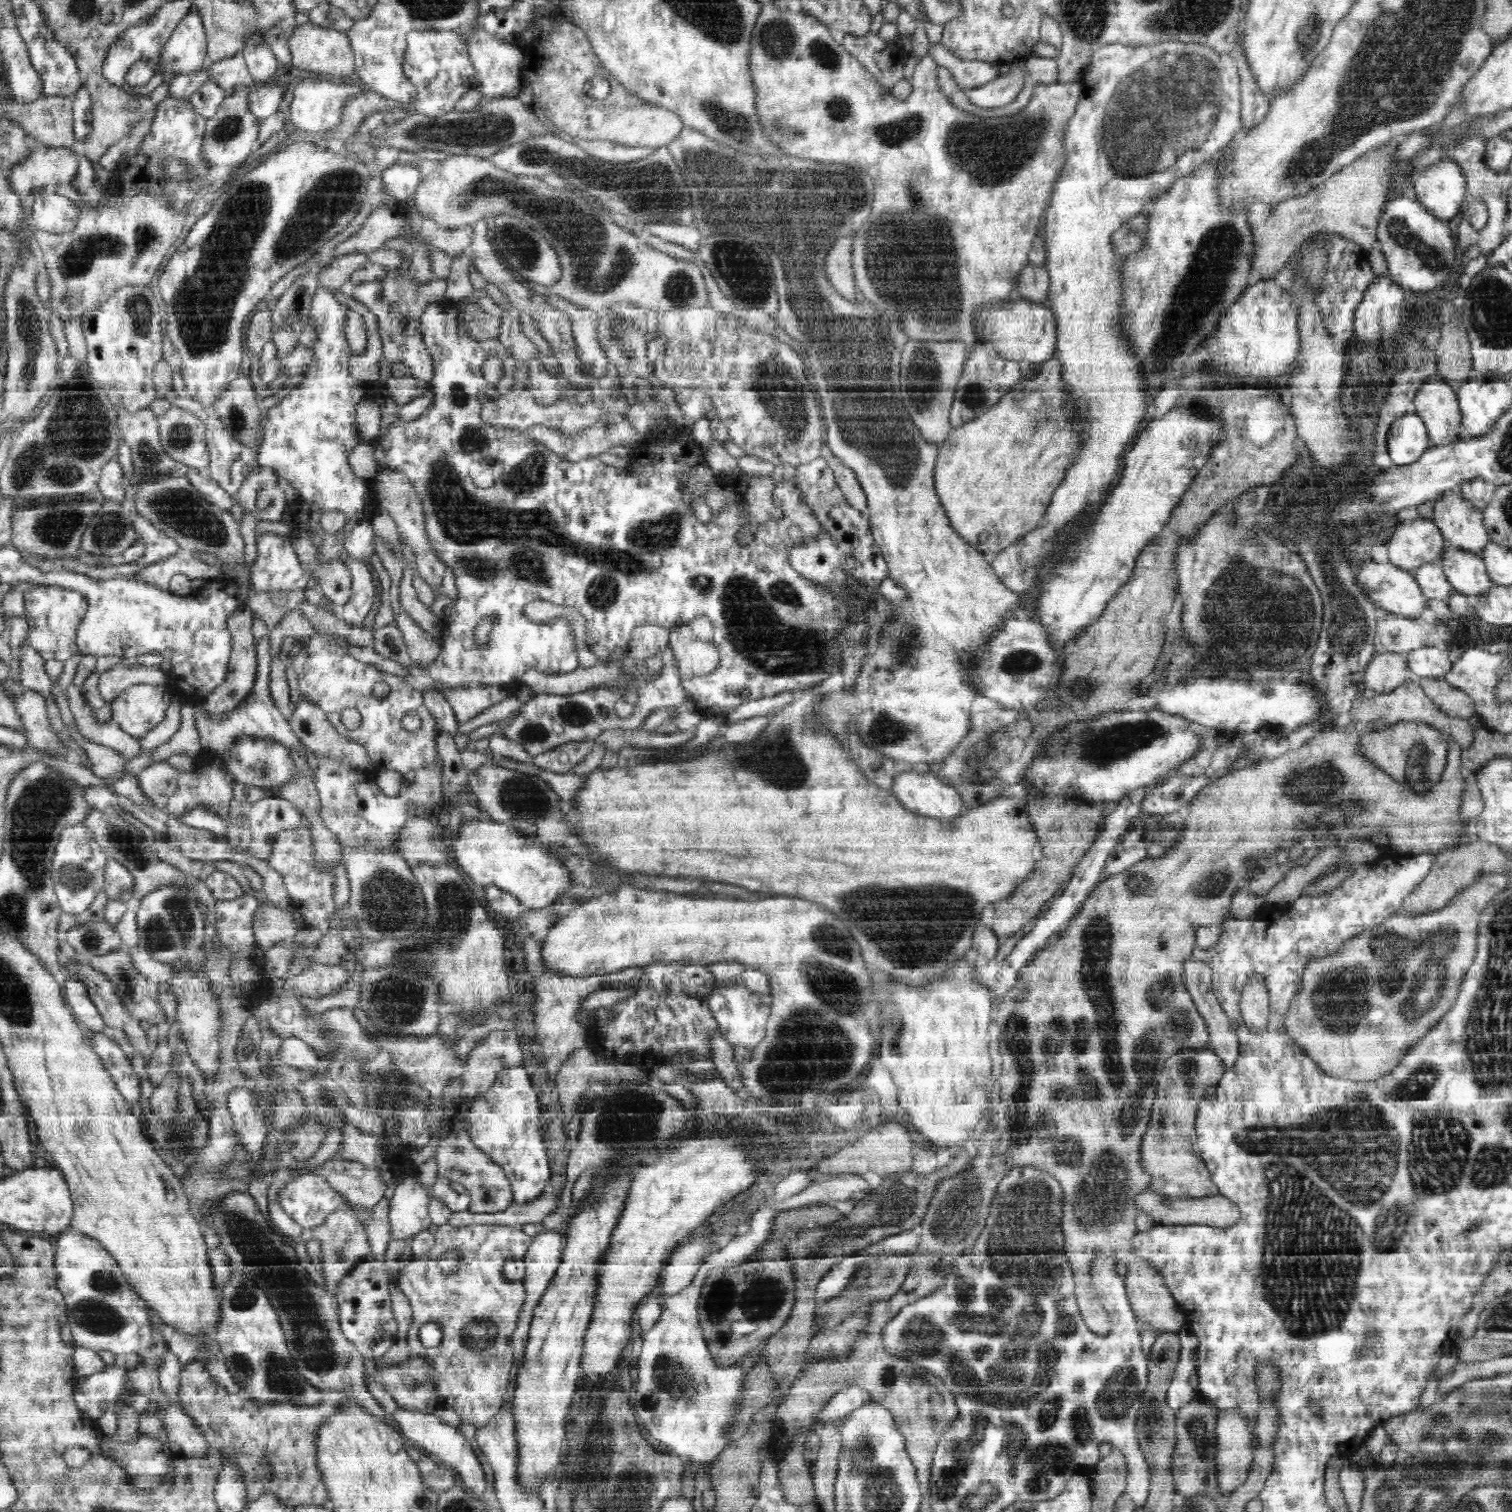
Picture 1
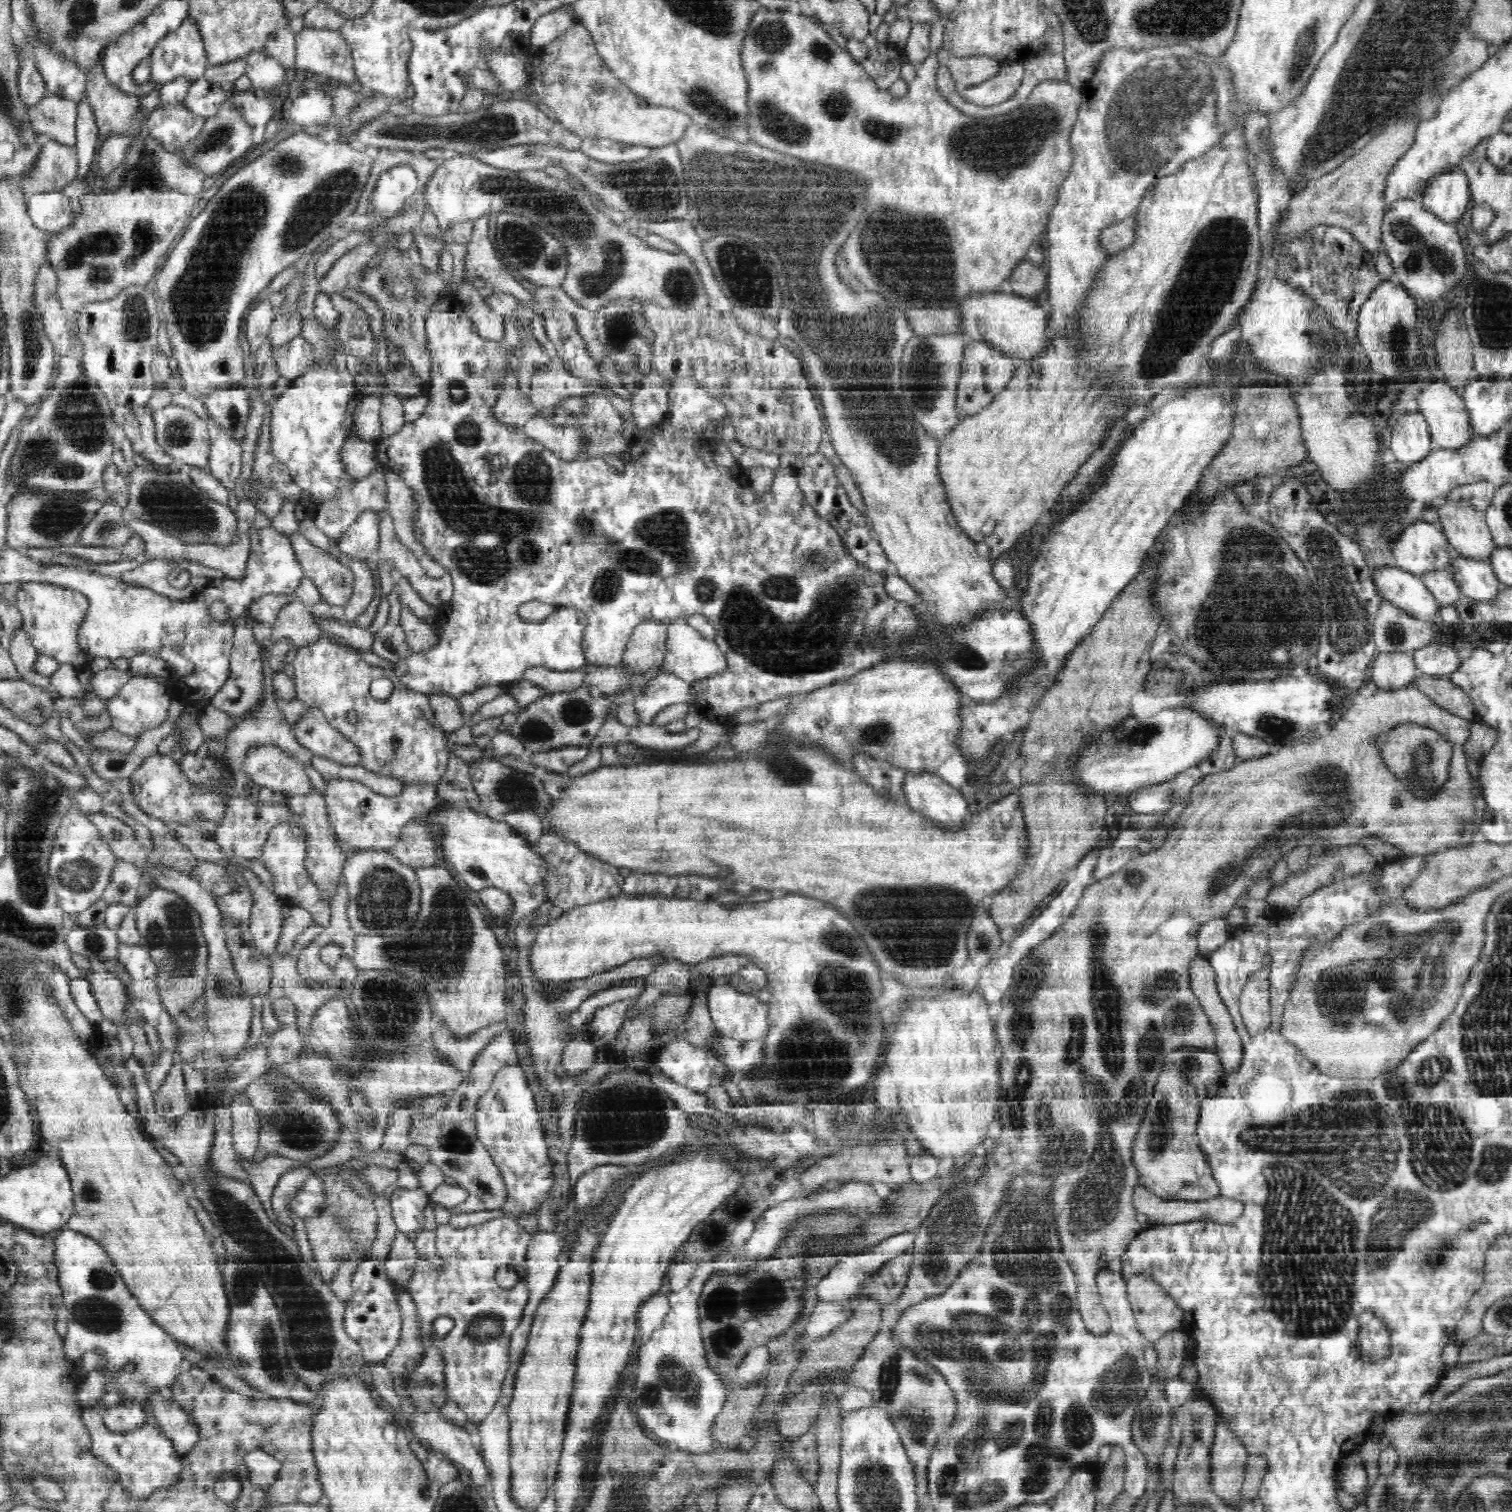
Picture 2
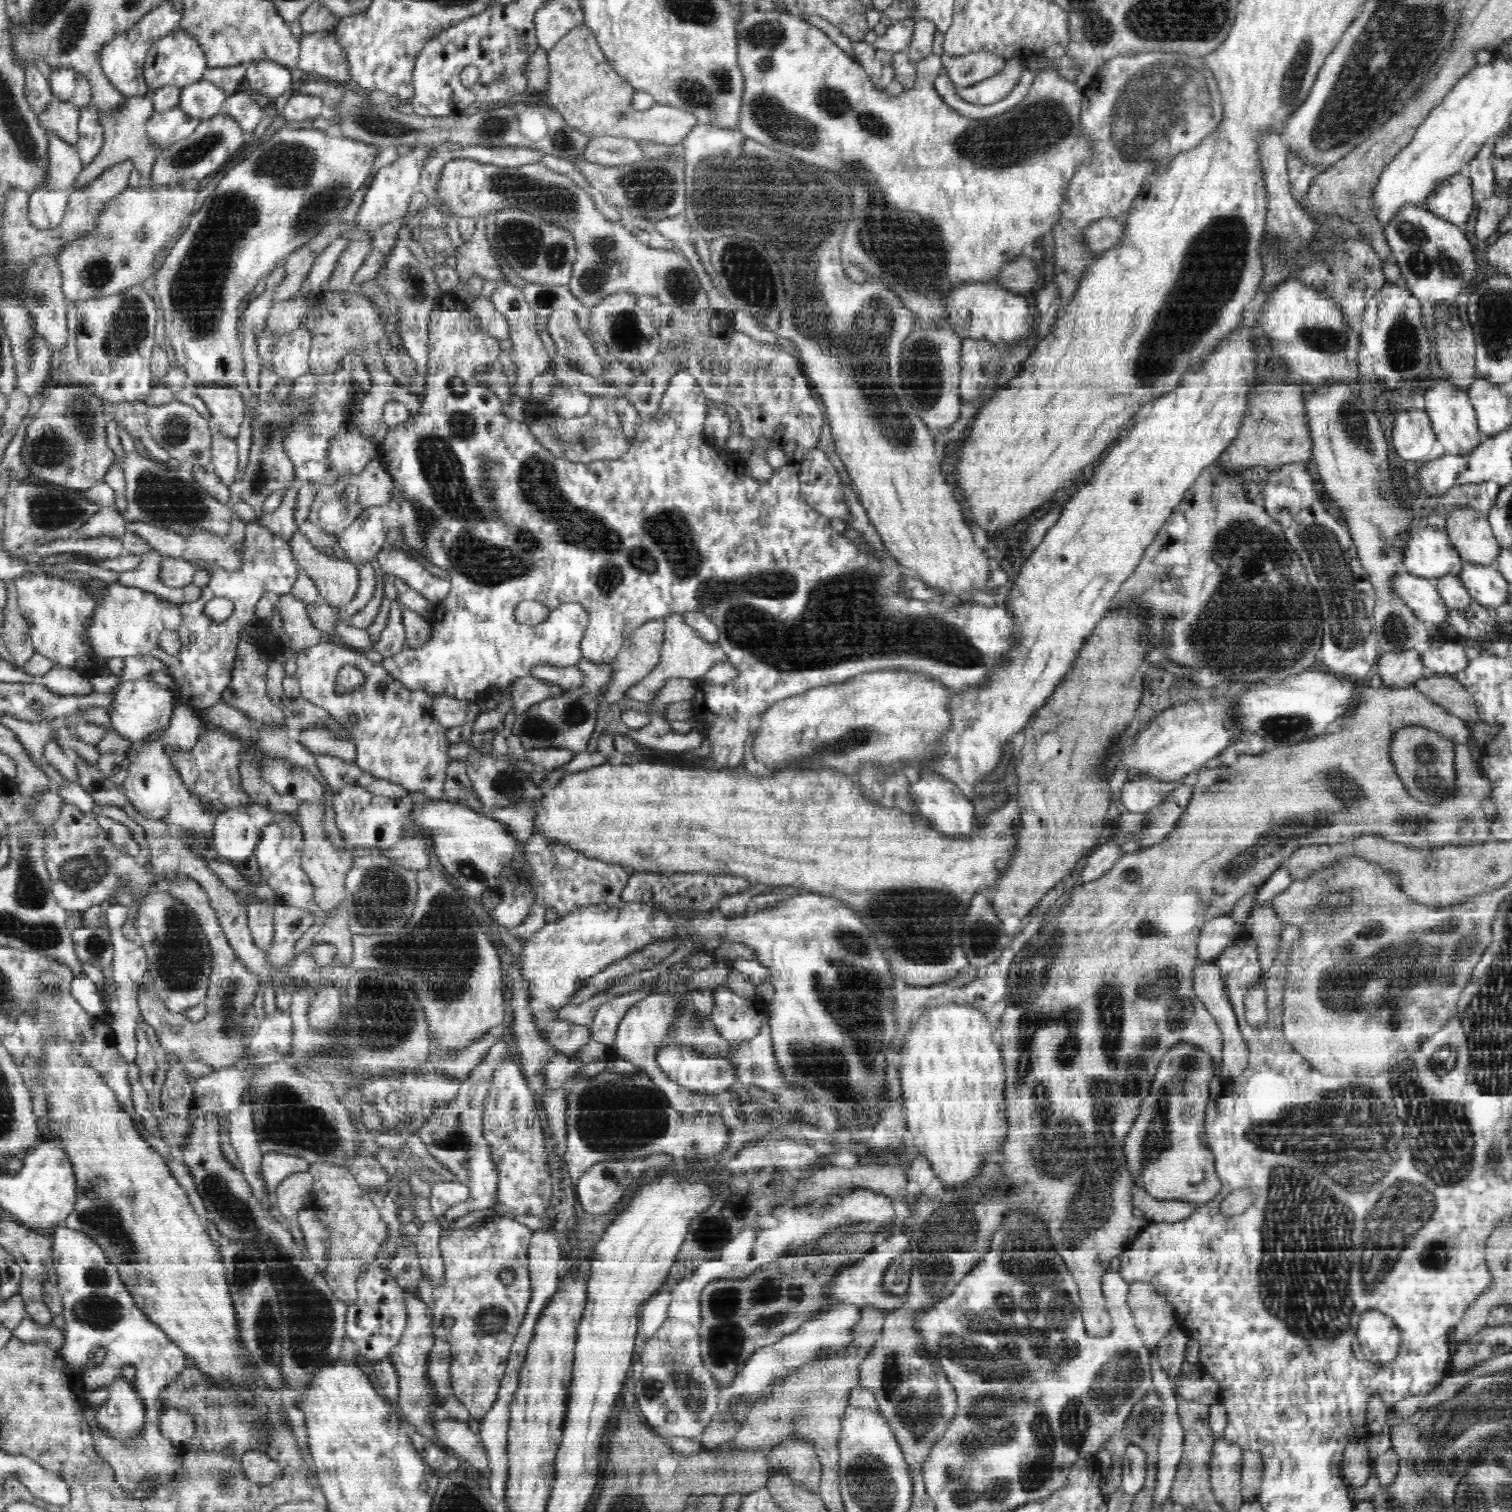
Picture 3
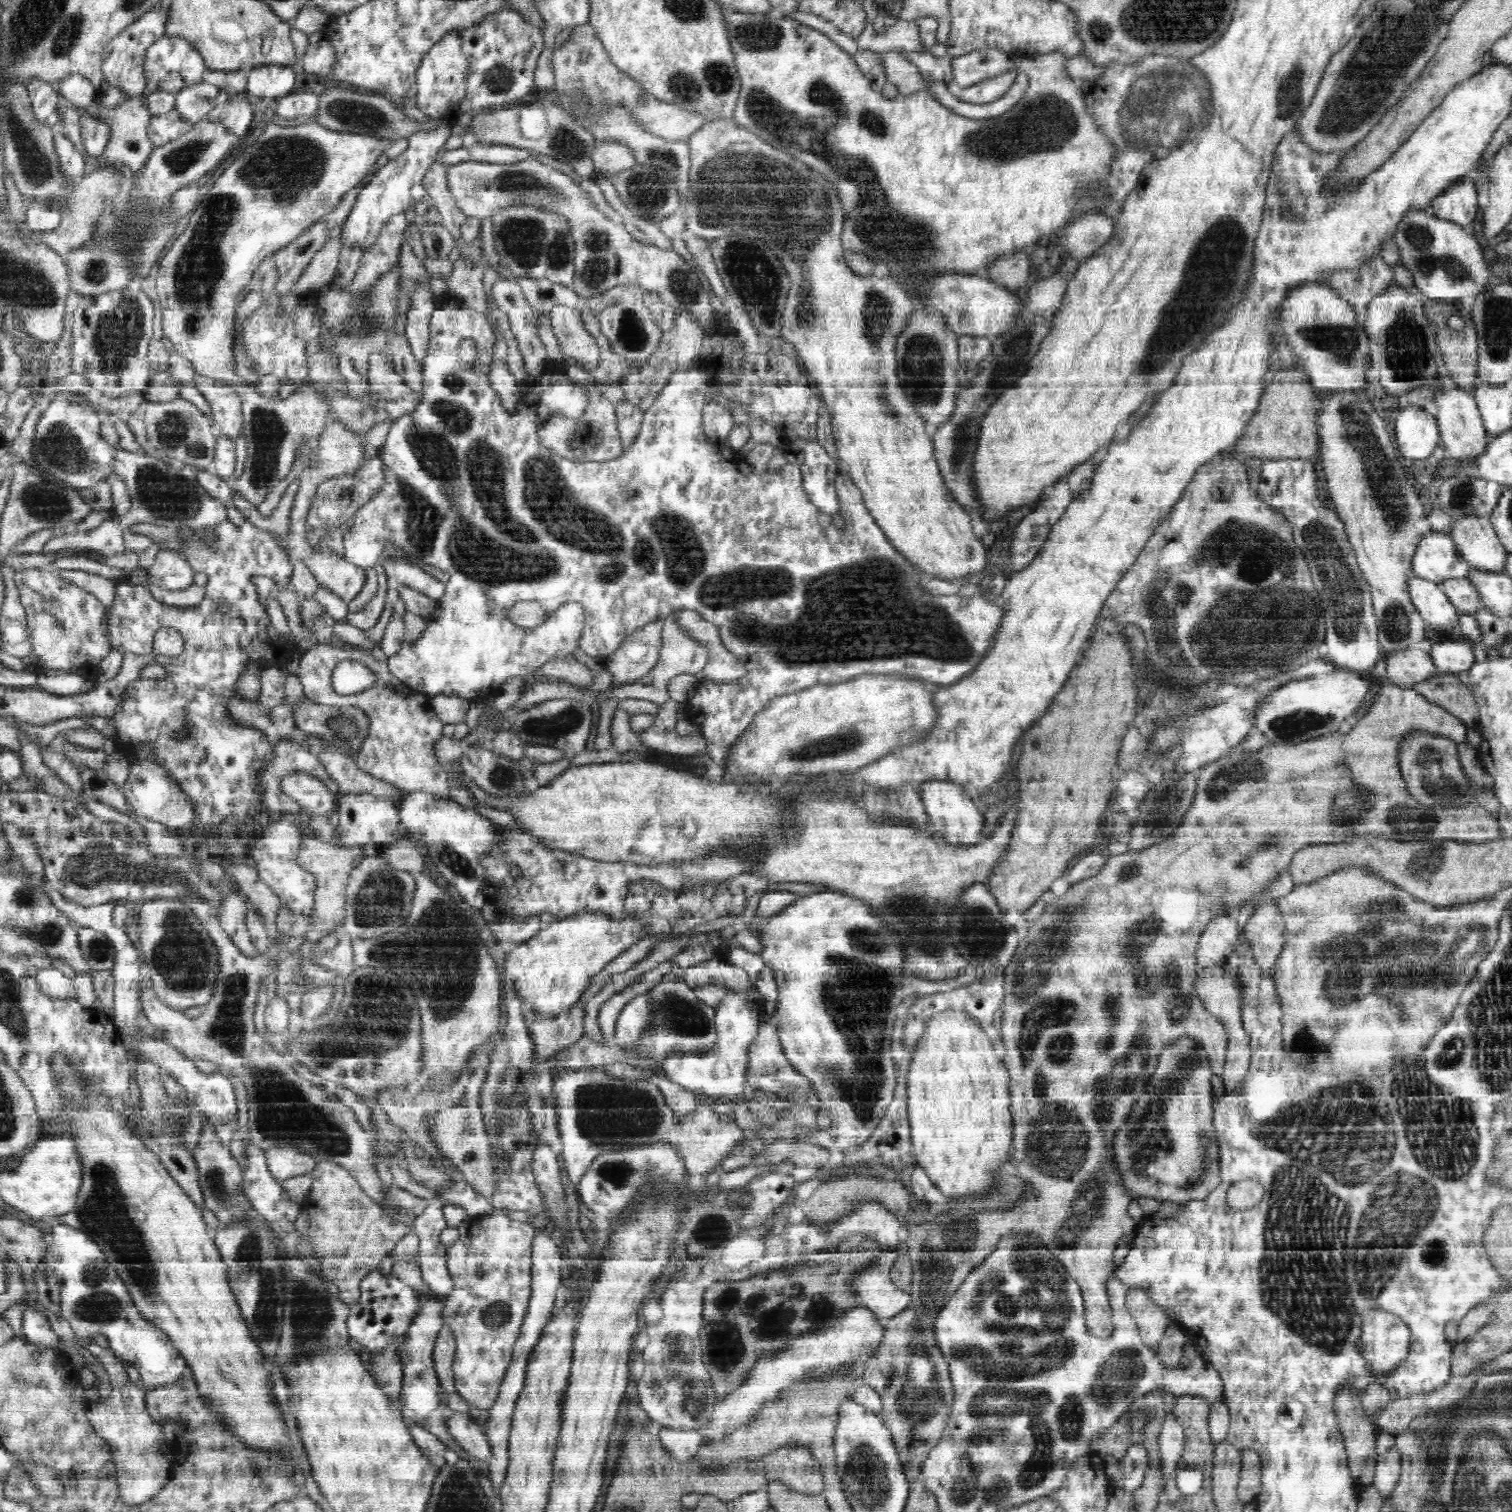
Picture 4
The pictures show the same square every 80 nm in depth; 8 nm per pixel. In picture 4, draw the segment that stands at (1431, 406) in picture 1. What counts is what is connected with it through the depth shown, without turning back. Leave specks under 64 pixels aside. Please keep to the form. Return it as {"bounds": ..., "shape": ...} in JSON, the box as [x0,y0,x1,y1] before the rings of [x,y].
{"bounds":[1432,387,1493,464],"shape":[[[1441,387],[1432,398],[1432,402],[1436,404],[1436,423],[1438,423],[1440,437],[1448,457],[1465,462],[1465,464],[1476,463],[1485,455],[1493,438],[1488,436],[1473,393],[1460,388],[1444,390]]]}

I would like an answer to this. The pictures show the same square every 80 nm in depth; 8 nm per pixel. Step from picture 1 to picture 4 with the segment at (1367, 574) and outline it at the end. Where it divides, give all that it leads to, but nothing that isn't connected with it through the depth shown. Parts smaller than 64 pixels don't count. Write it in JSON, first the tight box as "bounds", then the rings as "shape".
{"bounds":[1408,577,1458,631],"shape":[[[1413,577],[1408,591],[1412,604],[1431,628],[1457,631],[1458,609],[1451,603],[1441,583]]]}

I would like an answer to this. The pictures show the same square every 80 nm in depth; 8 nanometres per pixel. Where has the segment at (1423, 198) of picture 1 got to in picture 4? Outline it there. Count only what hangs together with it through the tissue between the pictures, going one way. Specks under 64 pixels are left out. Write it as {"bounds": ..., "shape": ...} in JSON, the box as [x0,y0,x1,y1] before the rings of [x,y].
{"bounds":[1428,176,1480,228],"shape":[[[1468,176],[1432,199],[1428,211],[1434,217],[1470,228],[1476,219],[1480,195],[1474,178]]]}

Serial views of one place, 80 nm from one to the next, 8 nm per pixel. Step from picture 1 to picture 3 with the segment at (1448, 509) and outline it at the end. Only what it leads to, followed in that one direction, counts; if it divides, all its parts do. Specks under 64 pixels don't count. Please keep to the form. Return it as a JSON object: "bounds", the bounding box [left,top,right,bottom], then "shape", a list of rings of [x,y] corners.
{"bounds":[1445,508,1501,566],"shape":[[[1453,508],[1446,517],[1445,531],[1464,563],[1495,566],[1501,546],[1488,519],[1472,508]]]}

